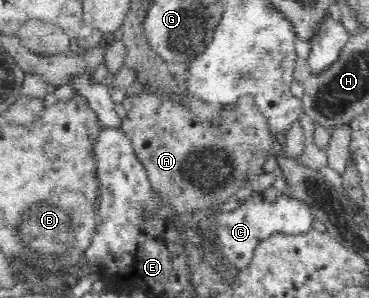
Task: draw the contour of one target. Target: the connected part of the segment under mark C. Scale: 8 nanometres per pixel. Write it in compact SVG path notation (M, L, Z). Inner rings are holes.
M288 194L266 202L264 196L252 196L232 212L217 214L216 233L227 260L238 270L245 269L255 257L255 248L274 235L296 235L309 232L315 218L310 208Z

